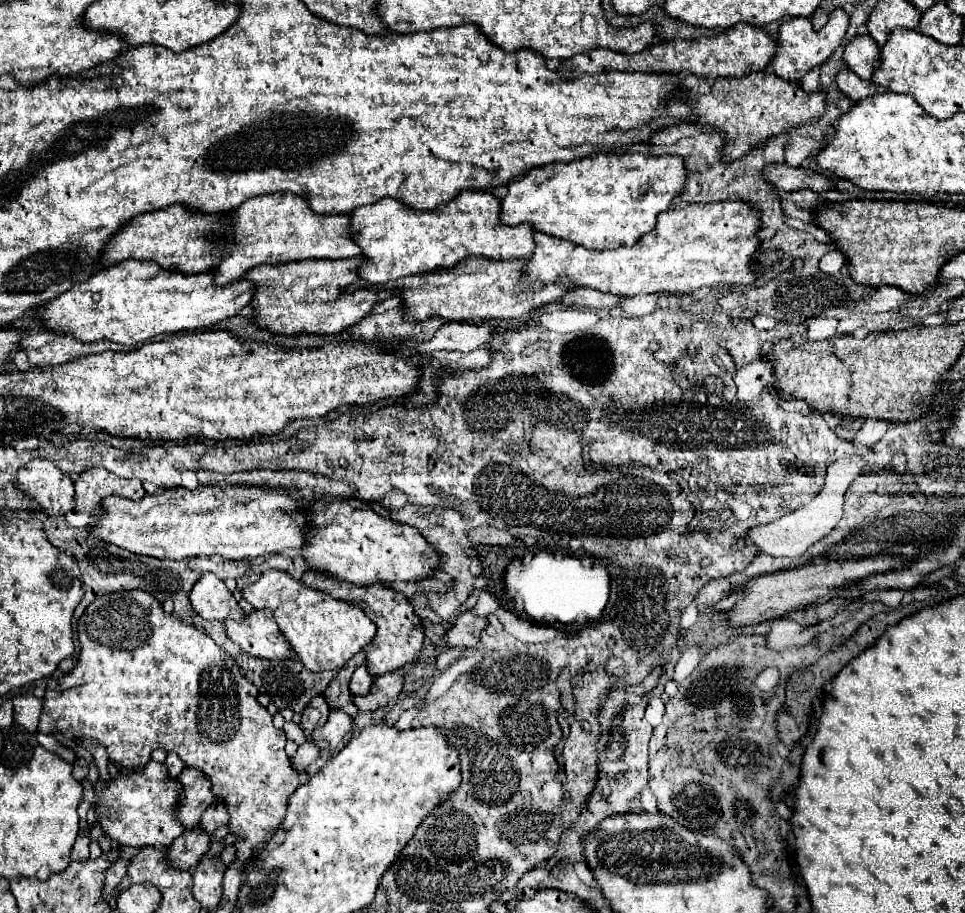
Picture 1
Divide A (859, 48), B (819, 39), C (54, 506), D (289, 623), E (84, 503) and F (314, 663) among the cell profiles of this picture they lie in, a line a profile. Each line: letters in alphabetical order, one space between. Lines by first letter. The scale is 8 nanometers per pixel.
A
B
C
D F
E

